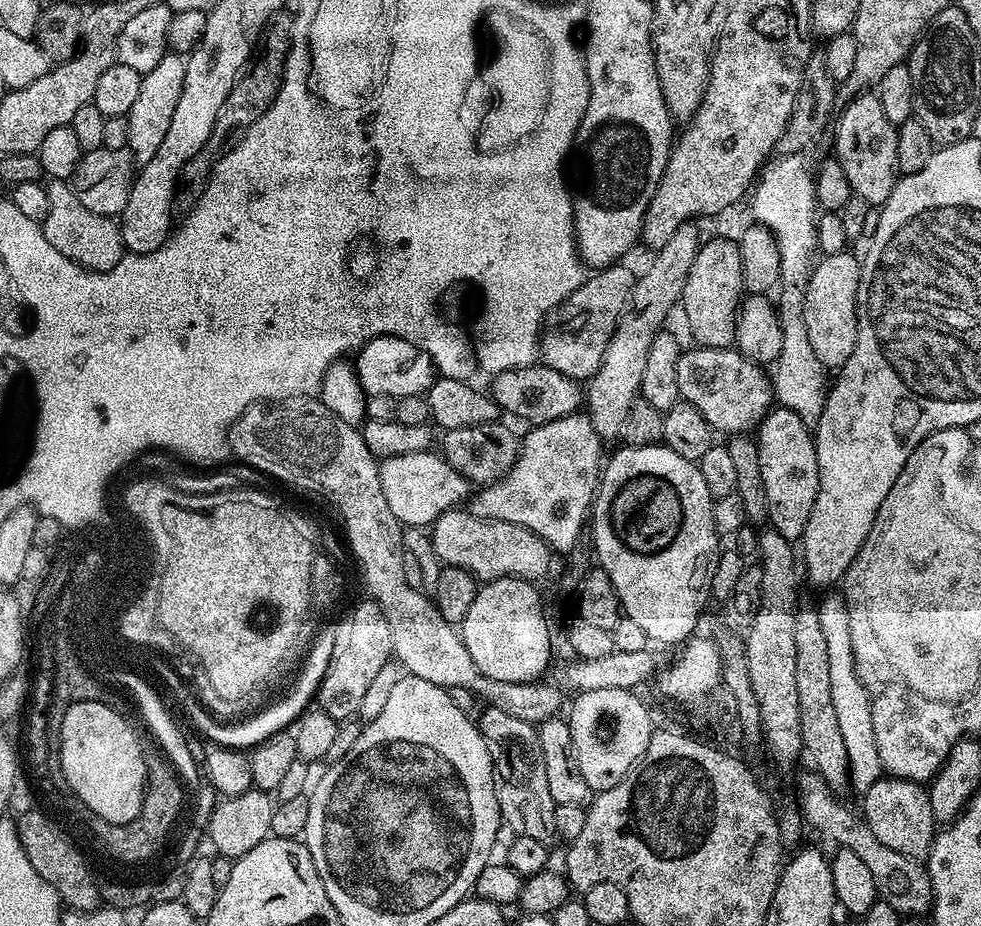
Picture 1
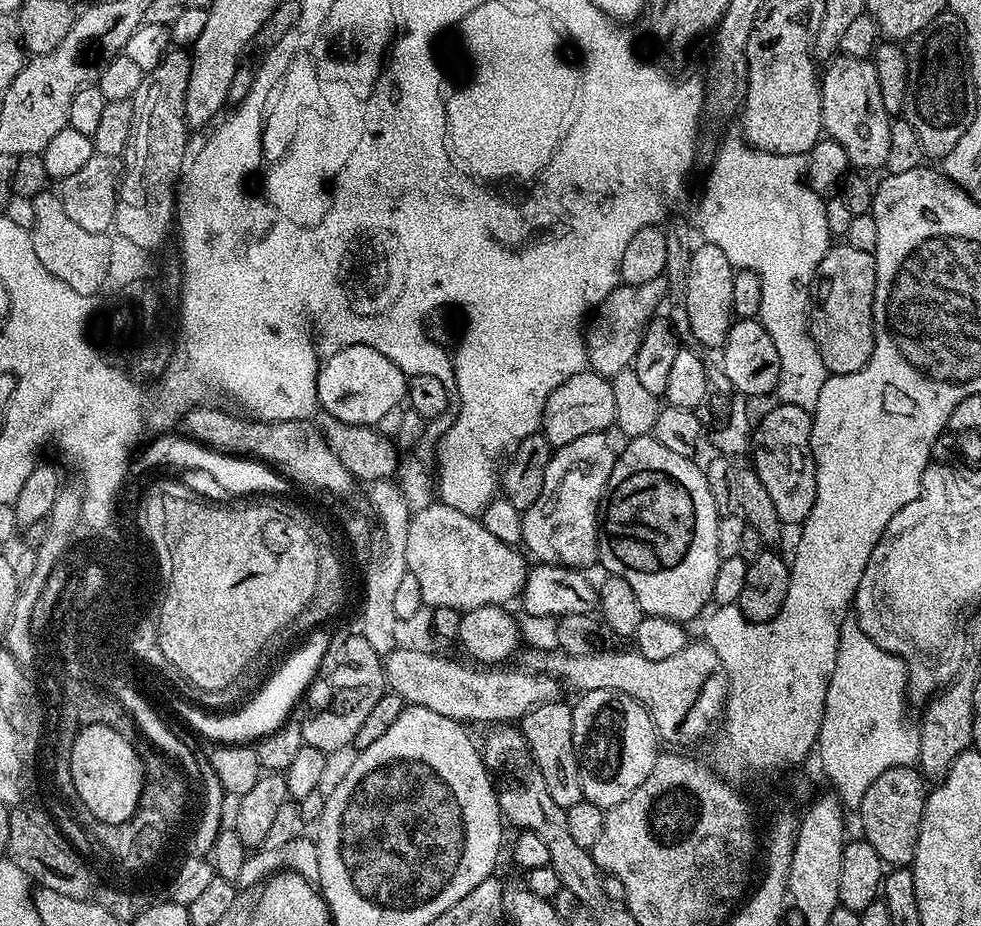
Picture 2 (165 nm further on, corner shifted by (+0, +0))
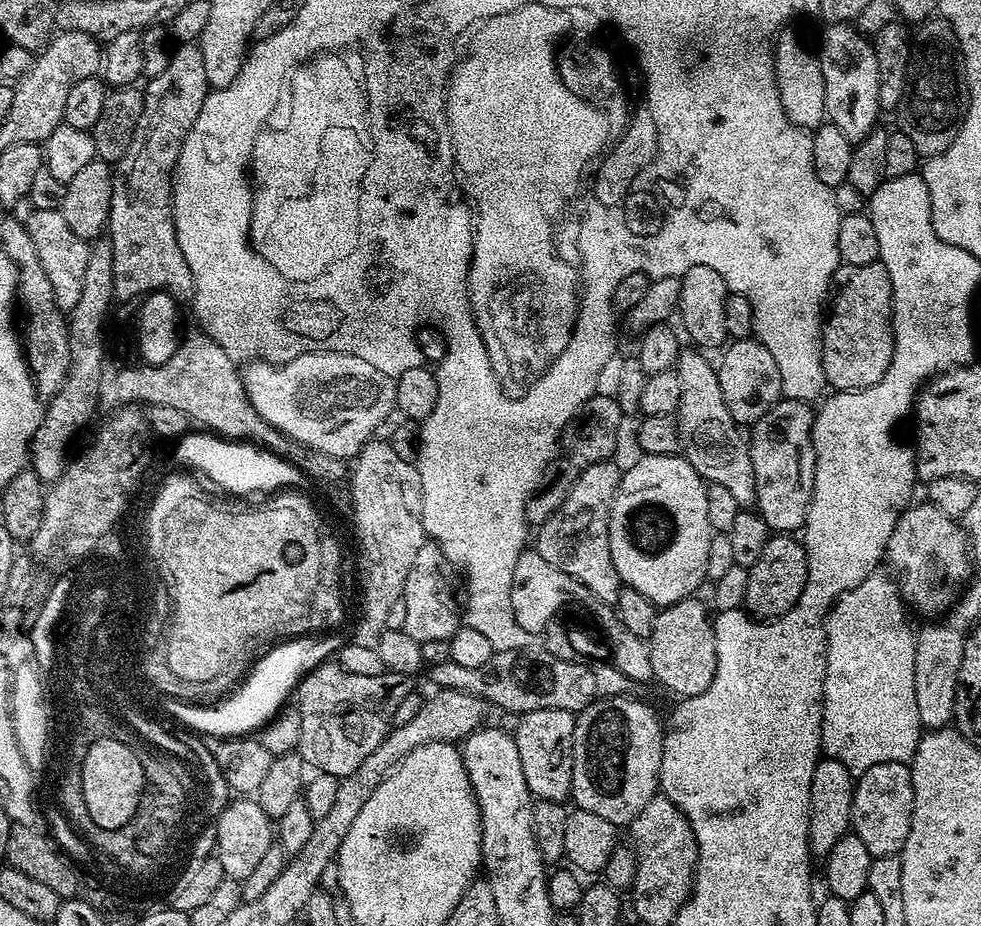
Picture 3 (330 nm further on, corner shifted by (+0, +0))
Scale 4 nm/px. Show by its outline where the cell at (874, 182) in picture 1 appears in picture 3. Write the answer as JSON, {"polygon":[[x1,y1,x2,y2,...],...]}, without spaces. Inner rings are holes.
{"polygon":[[855,23,828,24,820,40,818,59,826,86,824,110,827,119,850,141,861,140,877,127,882,113,878,102,878,58,871,39]]}

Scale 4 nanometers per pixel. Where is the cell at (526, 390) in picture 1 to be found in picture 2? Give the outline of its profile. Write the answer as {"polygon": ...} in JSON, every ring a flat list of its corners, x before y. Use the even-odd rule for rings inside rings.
{"polygon":[[585,370,562,382,550,394,548,401,545,402,542,435,552,443,553,449,558,449,582,438,582,434,608,432,615,422,614,390,611,379,599,376,591,370]]}

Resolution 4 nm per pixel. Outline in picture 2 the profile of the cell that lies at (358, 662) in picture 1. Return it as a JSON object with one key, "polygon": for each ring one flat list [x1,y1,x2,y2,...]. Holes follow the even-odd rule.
{"polygon":[[337,631,330,641,318,671,319,682,309,685,302,700,304,716,299,717,304,742,325,754,333,754,346,746,348,748,359,727,386,693,382,658,359,631,346,631]]}

